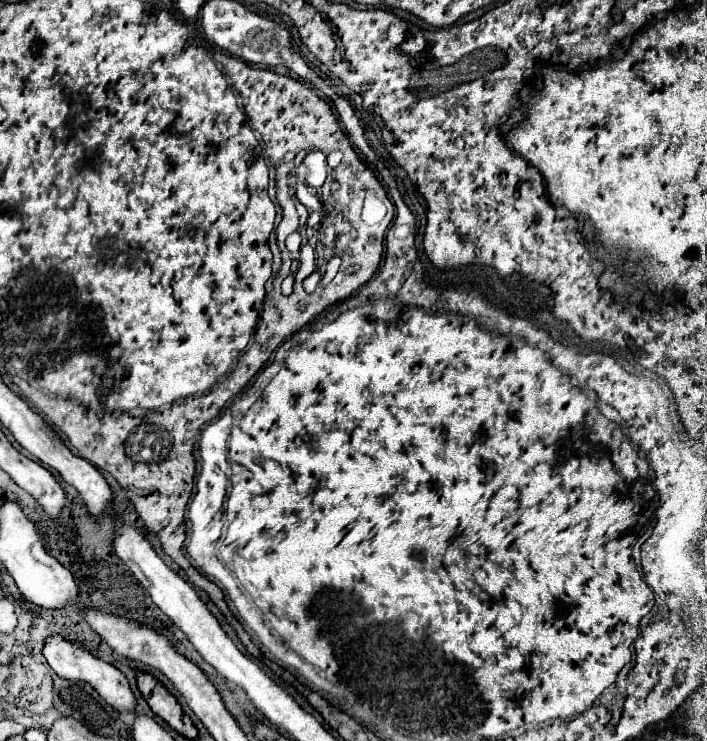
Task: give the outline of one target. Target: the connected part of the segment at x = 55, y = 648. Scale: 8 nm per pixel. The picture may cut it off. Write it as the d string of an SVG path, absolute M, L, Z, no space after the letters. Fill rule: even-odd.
M52 635L52 637L46 639L44 657L46 657L48 665L54 669L56 675L60 675L64 679L72 679L72 681L86 681L86 683L90 683L104 697L104 701L110 703L116 711L120 711L120 713L132 713L132 715L138 711L138 701L136 701L136 697L134 697L134 693L130 689L130 683L124 677L124 673L120 673L110 663L106 663L106 661L90 655L86 649L72 645L70 641L66 641L60 635Z

